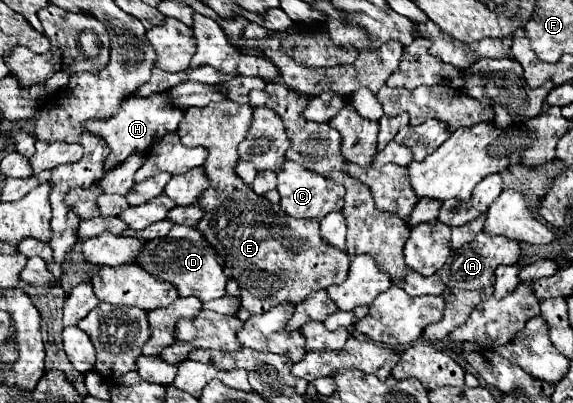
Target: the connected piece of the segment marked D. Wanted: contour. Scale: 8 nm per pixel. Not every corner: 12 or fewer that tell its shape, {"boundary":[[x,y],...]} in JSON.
{"boundary":[[196,227],[148,241],[136,263],[212,301],[228,277]]}

